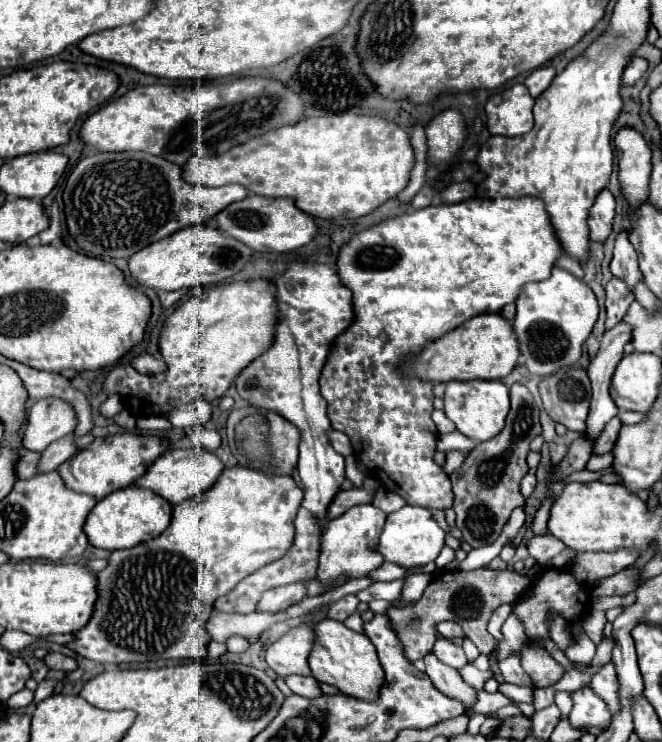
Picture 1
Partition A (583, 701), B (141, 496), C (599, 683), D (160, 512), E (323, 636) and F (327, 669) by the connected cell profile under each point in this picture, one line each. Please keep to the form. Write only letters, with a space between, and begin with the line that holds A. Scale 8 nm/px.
A
B D
C
E F

